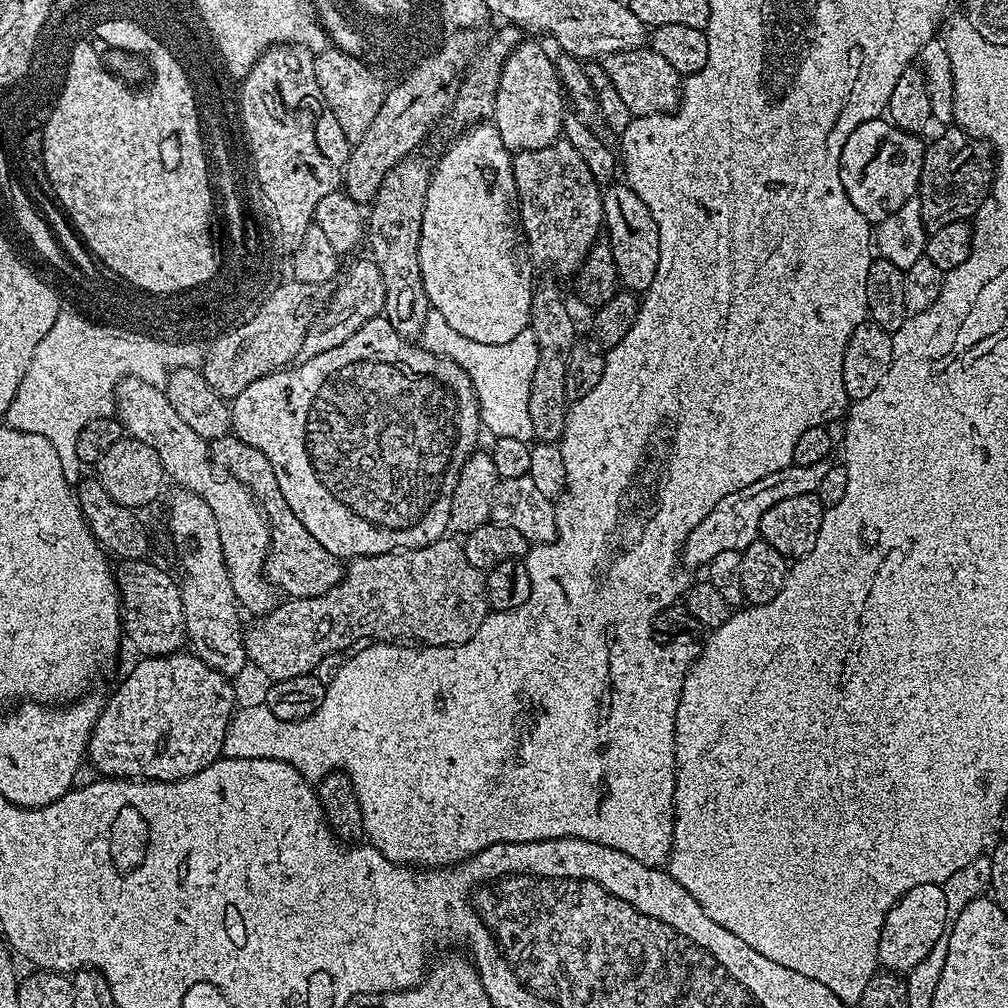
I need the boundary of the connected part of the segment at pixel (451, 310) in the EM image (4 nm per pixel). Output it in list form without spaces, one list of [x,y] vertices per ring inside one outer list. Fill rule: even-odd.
[[[481,122],[472,125],[471,128],[459,133],[456,140],[440,156],[440,161],[434,164],[428,178],[428,189],[426,190],[426,206],[422,210],[422,228],[418,238],[418,270],[422,274],[422,286],[426,290],[426,298],[429,305],[462,338],[468,342],[478,342],[479,344],[505,344],[518,334],[522,334],[529,327],[532,319],[532,293],[534,291],[534,265],[528,255],[526,241],[518,219],[518,209],[516,206],[516,187],[514,186],[514,170],[512,169],[513,153],[502,142],[498,134],[496,125],[491,122]]]

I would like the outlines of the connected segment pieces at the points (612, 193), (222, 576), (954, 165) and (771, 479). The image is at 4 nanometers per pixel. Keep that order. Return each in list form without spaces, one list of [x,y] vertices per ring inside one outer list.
[[[613,182],[603,189],[604,222],[603,231],[608,232],[606,243],[612,252],[614,266],[619,283],[627,291],[635,294],[647,293],[654,282],[654,274],[658,274],[658,254],[660,239],[658,238],[658,222],[654,222],[654,214],[650,214],[650,206],[634,194],[627,183]]]
[[[176,490],[172,501],[168,504],[168,532],[172,535],[172,544],[180,555],[180,572],[178,583],[180,585],[180,597],[184,607],[184,630],[187,643],[192,644],[191,651],[206,666],[218,670],[218,674],[229,678],[236,678],[236,675],[243,670],[244,664],[249,663],[248,652],[244,649],[242,627],[239,620],[242,617],[241,609],[236,603],[236,595],[230,586],[230,574],[226,566],[226,558],[222,554],[222,538],[218,530],[218,522],[214,522],[214,514],[210,514],[210,506],[198,498],[198,494]]]
[[[948,126],[943,131],[944,133],[933,144],[929,143],[925,147],[920,187],[918,189],[922,222],[925,228],[929,230],[946,226],[946,222],[958,222],[959,220],[968,220],[975,217],[980,204],[993,189],[994,156],[989,145],[983,139],[973,136],[971,132],[959,126]]]
[[[828,460],[814,462],[814,466],[790,463],[785,468],[774,470],[774,474],[766,474],[766,478],[758,478],[758,482],[750,482],[750,486],[742,486],[742,490],[734,490],[734,494],[726,494],[726,498],[722,498],[718,506],[714,506],[714,510],[710,510],[710,514],[706,514],[706,518],[702,518],[702,522],[698,522],[698,526],[688,532],[682,549],[683,559],[692,564],[707,566],[710,558],[714,558],[714,554],[722,554],[722,550],[743,552],[746,546],[750,546],[750,542],[758,539],[762,514],[766,514],[774,502],[782,502],[782,498],[815,494],[828,465]]]

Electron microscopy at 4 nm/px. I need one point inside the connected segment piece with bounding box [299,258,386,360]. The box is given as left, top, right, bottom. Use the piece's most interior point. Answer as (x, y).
(359, 298)

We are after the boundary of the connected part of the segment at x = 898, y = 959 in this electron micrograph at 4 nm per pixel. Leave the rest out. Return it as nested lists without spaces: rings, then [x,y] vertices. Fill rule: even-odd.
[[[939,884],[914,886],[886,914],[882,934],[878,942],[878,964],[881,969],[897,974],[907,974],[918,966],[926,954],[934,949],[934,944],[945,939],[950,927],[946,894]]]

